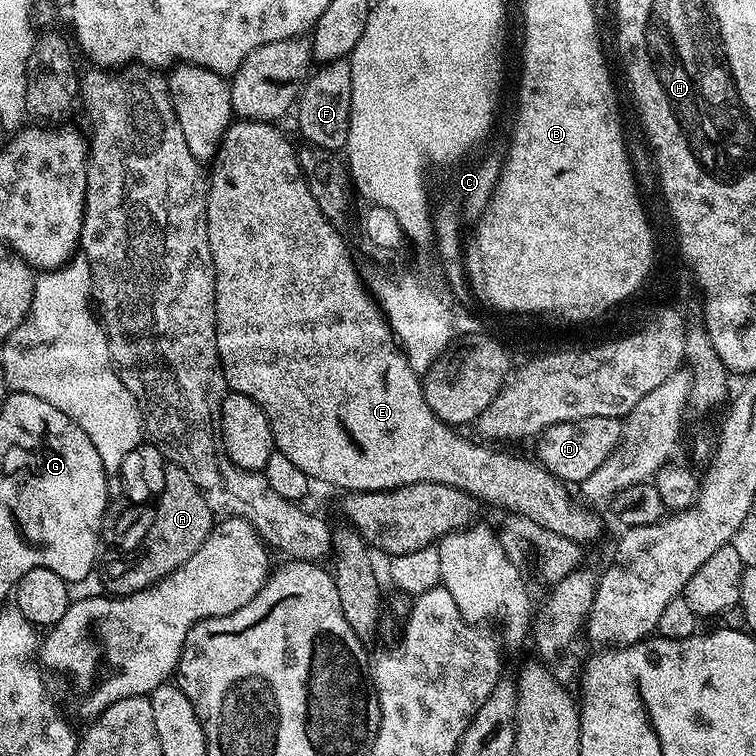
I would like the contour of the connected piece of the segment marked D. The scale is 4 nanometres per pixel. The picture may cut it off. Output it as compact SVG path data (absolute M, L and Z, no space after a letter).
M595 416L585 420L571 420L545 428L535 441L535 459L551 476L567 482L572 486L579 486L583 480L590 478L606 458L610 458L612 451L620 445L624 436L623 423L614 416Z

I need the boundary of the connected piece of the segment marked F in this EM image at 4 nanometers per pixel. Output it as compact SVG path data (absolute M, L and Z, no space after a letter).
M347 59L321 63L304 81L294 105L296 128L307 143L339 153L347 145L352 113L352 65Z

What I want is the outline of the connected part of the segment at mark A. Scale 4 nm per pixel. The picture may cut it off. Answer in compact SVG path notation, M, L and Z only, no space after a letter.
M175 466L165 467L164 478L165 485L154 504L156 513L150 516L149 529L140 544L125 551L125 556L110 561L104 568L102 588L113 597L129 596L151 588L178 570L178 566L182 566L182 562L186 562L186 558L190 558L190 554L194 554L194 550L198 550L198 546L202 546L212 532L214 513L210 506L206 506L206 498L194 478L190 478L186 470Z

